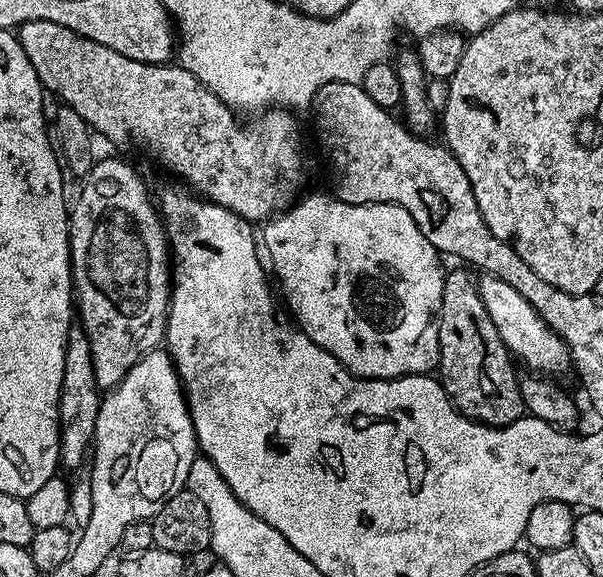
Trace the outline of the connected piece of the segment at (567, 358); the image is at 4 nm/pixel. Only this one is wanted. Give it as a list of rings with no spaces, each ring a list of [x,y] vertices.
[[[480,273],[477,278],[479,284],[479,295],[481,304],[485,304],[485,312],[489,312],[489,320],[493,320],[493,325],[497,328],[497,336],[507,345],[507,349],[520,363],[524,362],[528,366],[528,371],[539,376],[559,376],[566,370],[572,369],[571,353],[567,350],[567,345],[558,338],[541,320],[541,316],[521,296],[521,292],[516,292],[505,280],[497,280],[497,276]]]

